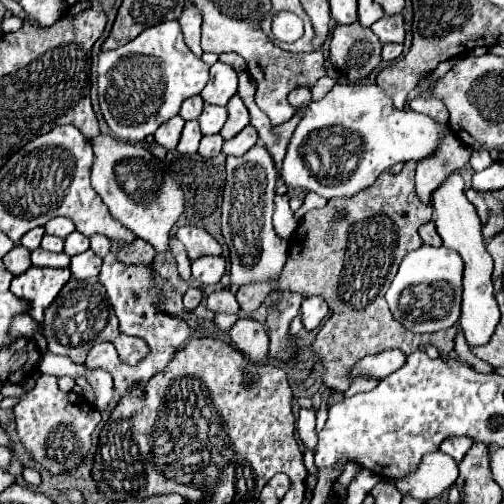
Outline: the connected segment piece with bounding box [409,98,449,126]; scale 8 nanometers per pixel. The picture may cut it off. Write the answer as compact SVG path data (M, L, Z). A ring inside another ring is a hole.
M415 98L409 102L411 110L415 112L421 112L421 114L427 114L429 118L433 118L437 124L445 126L449 116L445 116L445 106L441 104L441 100L425 100L425 98Z

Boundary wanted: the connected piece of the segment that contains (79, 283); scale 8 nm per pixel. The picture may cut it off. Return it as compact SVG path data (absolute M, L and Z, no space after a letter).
M71 278L57 294L53 304L45 310L43 324L45 324L43 334L47 338L49 352L69 356L75 364L83 364L89 348L93 348L93 344L99 344L99 342L113 342L119 358L129 366L137 366L149 354L149 346L141 338L127 336L119 330L117 316L113 312L105 286L97 278L91 278L91 280Z

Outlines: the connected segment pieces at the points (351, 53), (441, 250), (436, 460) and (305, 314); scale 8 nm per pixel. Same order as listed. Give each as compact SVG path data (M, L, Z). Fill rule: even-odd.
M359 22L351 26L335 26L329 44L331 64L349 80L365 78L381 62L381 42L371 28Z
M421 246L401 260L385 298L391 314L411 332L437 332L451 328L461 314L461 278L463 260L445 246Z
M433 452L421 458L421 464L413 472L413 476L407 476L407 480L397 480L395 486L401 490L401 494L411 494L419 500L429 500L451 488L457 480L457 474L457 462L451 456L443 452Z
M319 296L305 298L301 304L301 320L303 320L305 330L315 330L321 324L321 320L327 316L327 312L329 308L325 300L321 300Z

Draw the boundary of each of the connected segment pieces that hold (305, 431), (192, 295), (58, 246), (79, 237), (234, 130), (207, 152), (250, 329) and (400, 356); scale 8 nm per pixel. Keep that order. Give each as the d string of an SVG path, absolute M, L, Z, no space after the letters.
M301 408L299 420L297 420L297 432L303 440L303 444L311 450L315 450L317 434L315 434L315 412L313 408Z
M189 288L183 296L183 304L187 310L193 310L201 302L201 298L203 298L203 292L199 288Z
M45 234L41 240L41 248L49 250L49 252L63 252L63 240L57 236L49 236Z
M73 232L65 238L65 254L75 256L75 254L81 254L85 250L89 250L89 238L83 236L81 232Z
M235 94L235 96L229 100L227 112L229 112L229 118L227 118L225 126L221 128L221 136L223 136L225 140L233 138L235 134L239 134L239 132L249 124L249 112L247 112L247 108L245 108L245 104L243 104L243 100L241 100L239 94Z
M213 134L213 136L203 136L201 138L201 144L199 144L199 154L209 158L209 156L217 156L221 152L221 146L223 146L223 138L219 134Z
M251 316L239 318L227 332L231 342L249 358L249 362L263 362L269 350L267 326L253 320Z
M397 348L393 350L385 350L373 356L365 356L363 360L359 360L351 370L349 370L349 380L355 382L357 376L369 378L369 380L383 380L389 374L393 374L395 370L399 370L405 364L405 354Z

